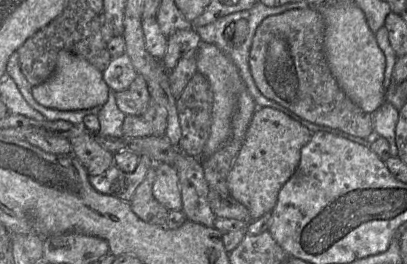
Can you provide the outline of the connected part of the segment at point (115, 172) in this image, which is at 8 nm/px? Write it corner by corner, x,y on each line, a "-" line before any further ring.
140,155
138,166
132,173
120,170
115,164
105,173
92,175
89,179
97,191
130,202
136,188
143,182
153,163
150,157

